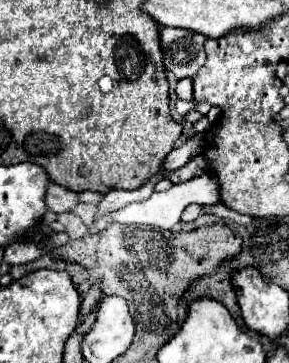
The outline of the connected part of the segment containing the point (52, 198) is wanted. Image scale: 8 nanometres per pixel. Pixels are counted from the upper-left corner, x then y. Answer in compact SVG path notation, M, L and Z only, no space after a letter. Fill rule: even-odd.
M51 183L49 189L47 189L47 195L45 195L45 201L47 201L49 211L65 213L65 211L71 211L79 203L79 193L71 191L63 185Z

